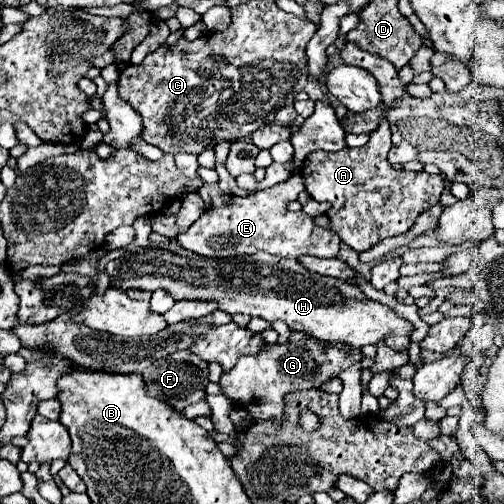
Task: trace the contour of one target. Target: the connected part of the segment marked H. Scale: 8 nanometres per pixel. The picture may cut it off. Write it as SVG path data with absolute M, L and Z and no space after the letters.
M157 243L157 249L153 245L137 247L131 251L131 255L109 261L105 267L105 273L115 283L115 287L123 289L123 291L127 291L127 289L145 289L145 291L165 289L177 301L179 299L215 301L219 305L219 309L229 315L245 313L251 317L261 317L265 321L285 321L291 331L303 331L303 333L309 333L315 339L323 339L323 341L345 341L353 347L363 347L369 343L377 345L379 339L385 339L389 347L393 347L393 349L399 347L396 348L397 351L405 350L407 348L400 347L403 345L409 347L409 337L413 331L411 323L397 317L397 313L391 307L365 297L365 293L359 289L357 283L311 273L297 259L281 259L281 257L273 257L273 255L269 255L267 261L263 261L261 255L211 259L211 257L203 257L193 251L187 251L177 243Z

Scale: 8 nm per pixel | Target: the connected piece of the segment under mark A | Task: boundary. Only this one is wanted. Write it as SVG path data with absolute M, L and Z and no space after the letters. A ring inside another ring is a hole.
M383 117L367 145L335 153L313 151L301 169L307 193L319 203L329 203L325 215L331 219L331 229L355 251L365 251L385 237L403 235L425 209L439 203L445 191L445 175L395 169L387 161L389 145L389 121Z

